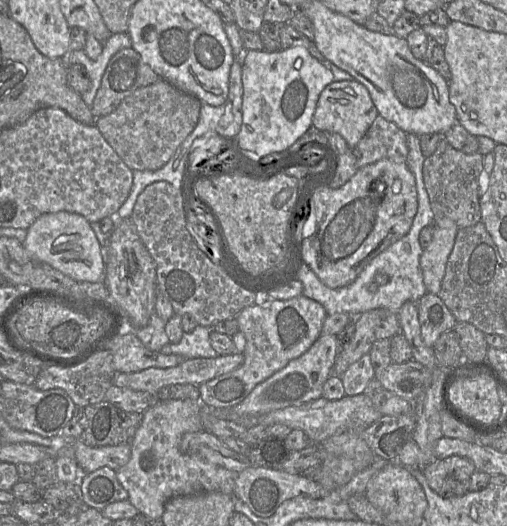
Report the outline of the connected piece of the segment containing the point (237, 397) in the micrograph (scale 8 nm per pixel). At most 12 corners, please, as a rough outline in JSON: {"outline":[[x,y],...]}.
{"outline":[[303,295],[260,298],[236,316],[237,369],[198,386],[226,410],[301,356],[326,310]]}

